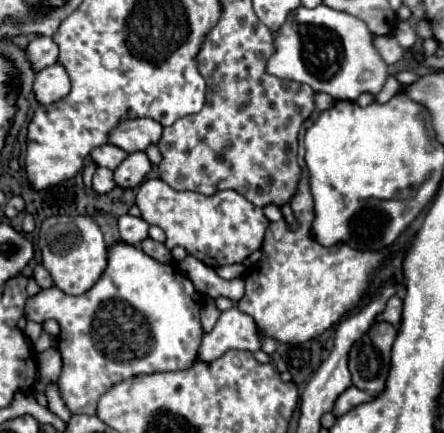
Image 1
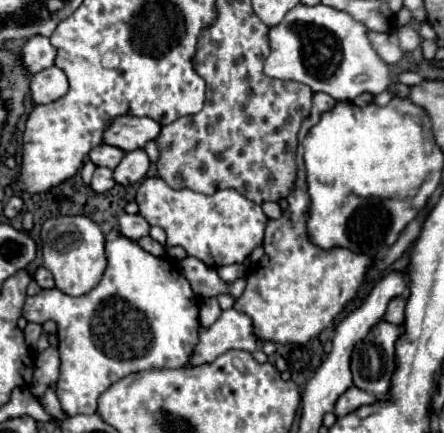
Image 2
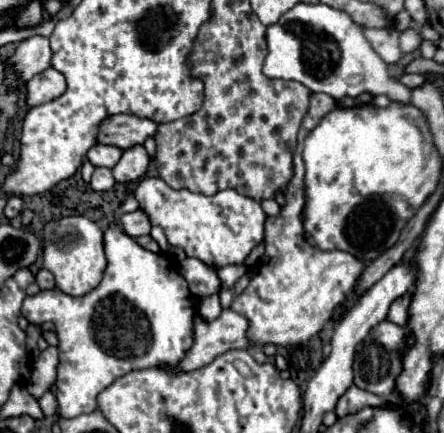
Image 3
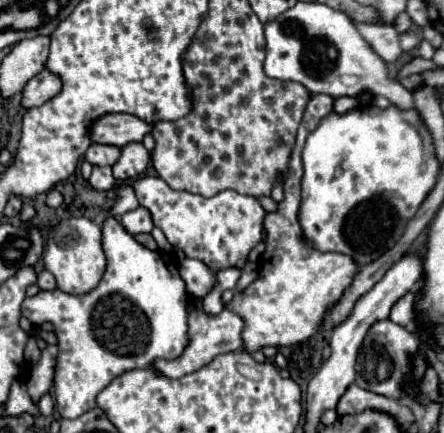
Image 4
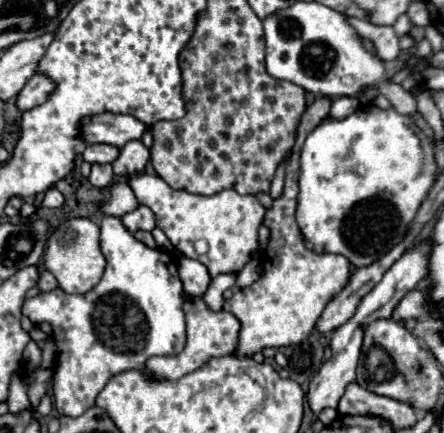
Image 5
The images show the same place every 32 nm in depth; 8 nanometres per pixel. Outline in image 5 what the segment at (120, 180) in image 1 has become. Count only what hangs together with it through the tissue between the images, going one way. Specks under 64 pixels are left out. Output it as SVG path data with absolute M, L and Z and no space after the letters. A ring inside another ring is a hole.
M132 140L124 148L120 148L120 156L114 160L112 168L118 178L130 178L144 172L148 160L150 150L140 140Z

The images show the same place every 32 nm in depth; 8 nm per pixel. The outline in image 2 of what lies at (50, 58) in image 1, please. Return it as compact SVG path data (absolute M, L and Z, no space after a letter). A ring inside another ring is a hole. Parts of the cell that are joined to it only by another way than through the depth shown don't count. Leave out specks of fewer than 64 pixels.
M34 36L30 42L24 44L22 48L22 60L28 68L30 74L36 74L44 68L50 68L56 60L56 48L52 46L50 38L46 36Z

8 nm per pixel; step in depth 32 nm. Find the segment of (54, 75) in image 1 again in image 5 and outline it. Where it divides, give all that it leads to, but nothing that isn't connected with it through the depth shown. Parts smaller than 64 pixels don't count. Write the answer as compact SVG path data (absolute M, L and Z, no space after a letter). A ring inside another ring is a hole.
M36 74L32 76L22 92L18 94L18 108L20 110L30 110L34 106L40 106L48 100L48 96L56 90L56 82L50 80L46 74Z

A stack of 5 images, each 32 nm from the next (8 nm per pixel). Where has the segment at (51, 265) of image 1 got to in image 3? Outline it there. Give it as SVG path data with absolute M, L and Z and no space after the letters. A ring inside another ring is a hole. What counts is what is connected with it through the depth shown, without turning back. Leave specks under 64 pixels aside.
M68 216L48 222L42 234L42 250L44 250L44 268L54 274L58 290L70 296L82 296L100 284L102 274L106 270L104 234L98 228L98 224L92 222L90 218Z

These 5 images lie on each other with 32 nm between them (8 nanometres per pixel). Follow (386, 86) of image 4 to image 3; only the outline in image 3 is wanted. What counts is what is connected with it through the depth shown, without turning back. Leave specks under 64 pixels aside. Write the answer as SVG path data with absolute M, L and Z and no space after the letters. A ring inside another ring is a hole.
M296 4L276 24L268 26L268 56L264 74L268 78L296 80L312 92L326 92L334 100L356 98L364 92L372 96L386 94L390 100L410 102L410 88L388 76L386 62L372 50L364 36L364 28L356 24L346 12L326 4Z

